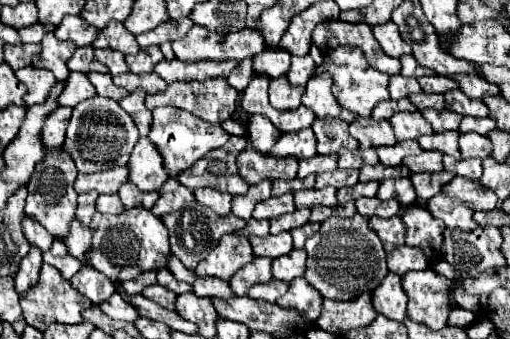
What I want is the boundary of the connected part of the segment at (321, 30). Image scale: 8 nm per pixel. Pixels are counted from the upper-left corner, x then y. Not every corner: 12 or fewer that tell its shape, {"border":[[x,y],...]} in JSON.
{"border":[[330,21],[314,29],[312,41],[324,53],[354,45],[366,61],[388,75],[400,61],[388,57],[364,23]]}

